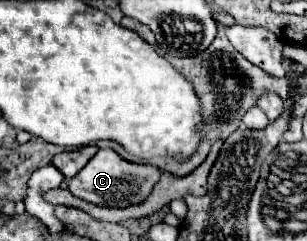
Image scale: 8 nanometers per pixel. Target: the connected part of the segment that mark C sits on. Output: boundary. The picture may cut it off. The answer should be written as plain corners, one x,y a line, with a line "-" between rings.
106,148
106,150
98,150
96,156
80,170
80,174
68,180
68,190
76,198
82,198
96,206
128,208
128,206
136,206
144,202
160,176
162,172
158,166
128,162
120,154
116,154
112,148

